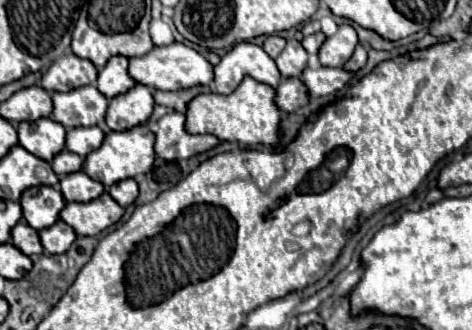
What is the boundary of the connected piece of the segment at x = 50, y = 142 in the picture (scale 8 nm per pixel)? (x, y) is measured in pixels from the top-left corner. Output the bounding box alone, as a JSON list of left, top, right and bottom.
[17,117,65,161]

